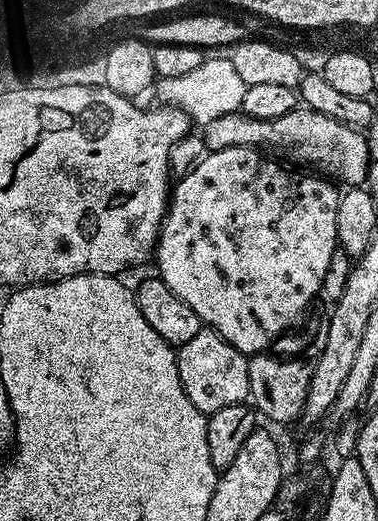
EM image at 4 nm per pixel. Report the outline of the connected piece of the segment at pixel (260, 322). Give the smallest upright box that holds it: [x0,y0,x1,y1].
[156,146,341,356]

